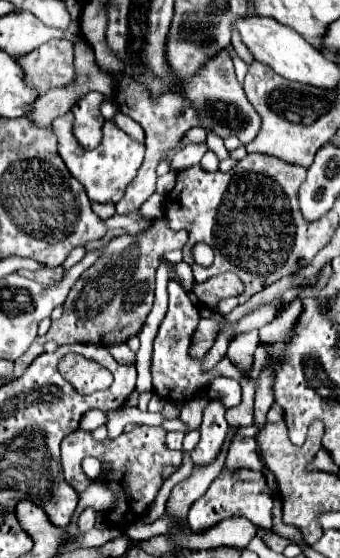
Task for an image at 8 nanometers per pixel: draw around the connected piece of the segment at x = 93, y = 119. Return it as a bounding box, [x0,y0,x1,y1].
[74,91,104,149]

